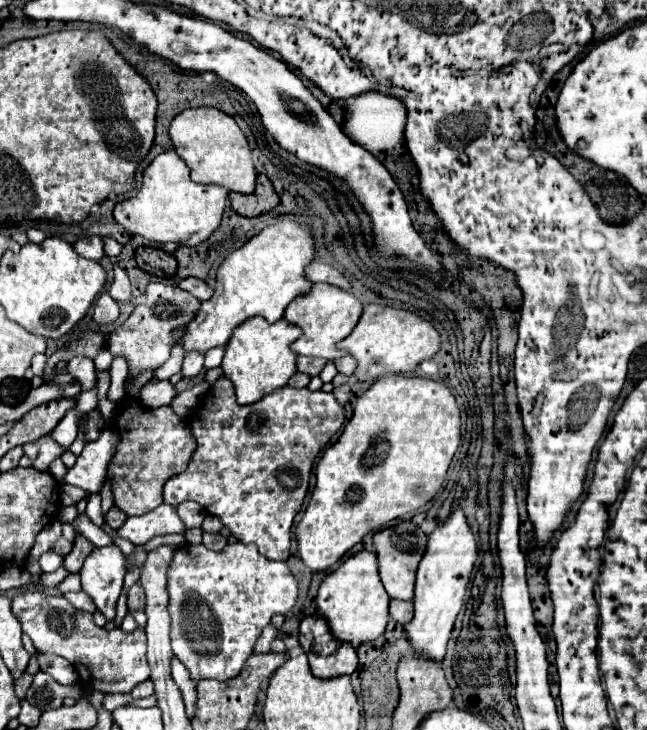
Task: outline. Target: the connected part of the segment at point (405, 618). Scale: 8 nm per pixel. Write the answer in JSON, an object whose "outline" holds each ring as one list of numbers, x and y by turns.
{"outline":[[390,600,390,618,398,624,410,622,414,616,410,600]]}

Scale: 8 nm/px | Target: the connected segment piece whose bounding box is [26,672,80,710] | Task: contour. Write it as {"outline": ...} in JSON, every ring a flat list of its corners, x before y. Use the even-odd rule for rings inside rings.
{"outline":[[38,672,26,692,26,700,30,704,36,704,36,708,40,710,48,710,48,708,60,708,62,700,70,696,70,698,80,698,80,690,74,690,74,686,62,686,58,684,52,676,48,676,46,672]]}

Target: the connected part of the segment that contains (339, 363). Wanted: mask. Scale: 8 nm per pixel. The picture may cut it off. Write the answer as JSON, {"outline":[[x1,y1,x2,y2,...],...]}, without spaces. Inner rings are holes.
{"outline":[[342,356,342,358,336,358,336,360,332,360,332,362,334,362,336,370,338,370,340,374,346,374,346,376,350,376,350,374,354,372,354,368,356,368,356,360,354,360,352,356]]}

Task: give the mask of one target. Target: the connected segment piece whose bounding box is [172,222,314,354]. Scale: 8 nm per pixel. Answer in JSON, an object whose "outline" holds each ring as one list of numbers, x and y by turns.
{"outline":[[280,222,264,228,220,264,216,274,214,296,202,302,194,320,172,332,174,344,182,346,184,354,206,354,210,348,224,348,234,328,252,316,260,314,270,324,278,322,286,306,298,294,306,294,310,290,312,282,304,278,304,266,312,258,314,240,308,228,298,226,294,222]]}

